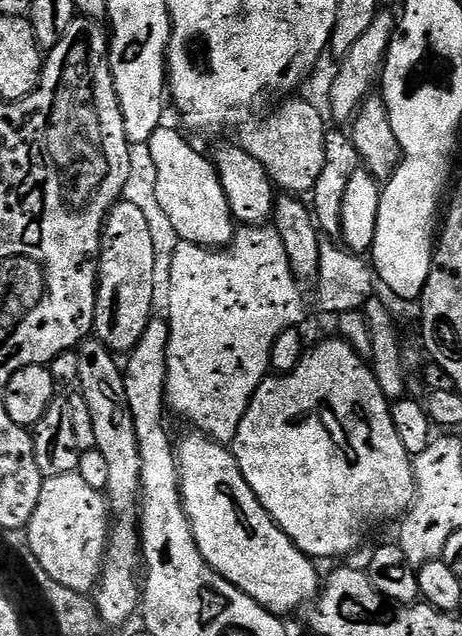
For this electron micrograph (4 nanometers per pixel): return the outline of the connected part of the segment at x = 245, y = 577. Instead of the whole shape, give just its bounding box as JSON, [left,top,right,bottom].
[174,432,322,616]

